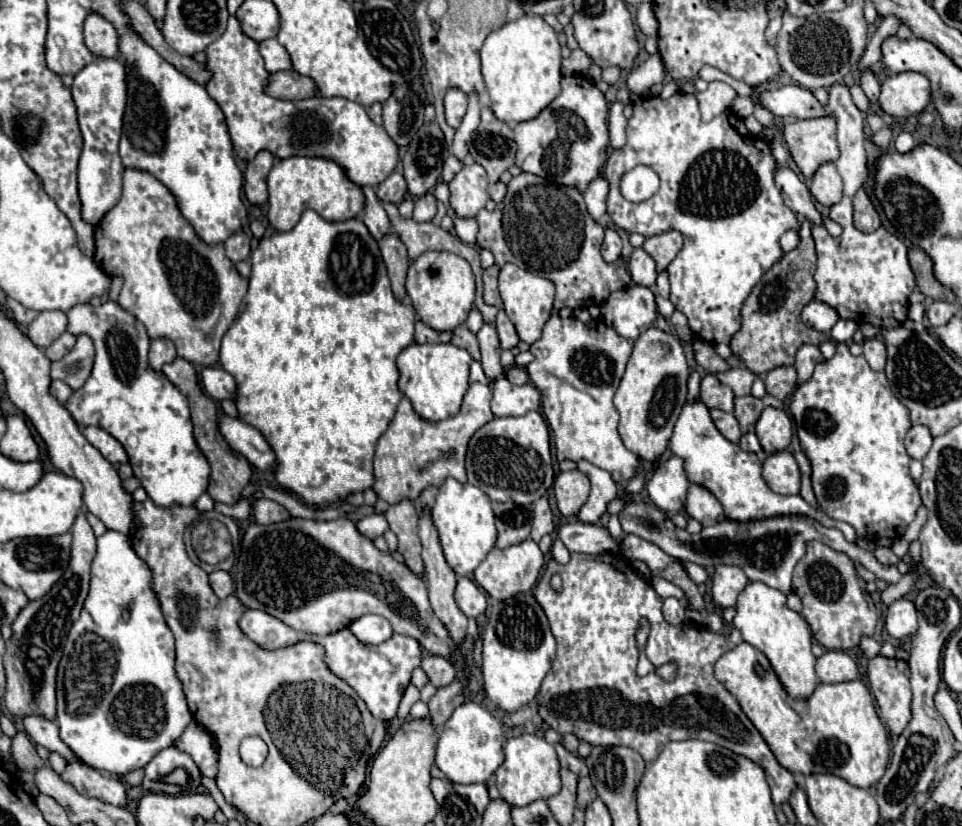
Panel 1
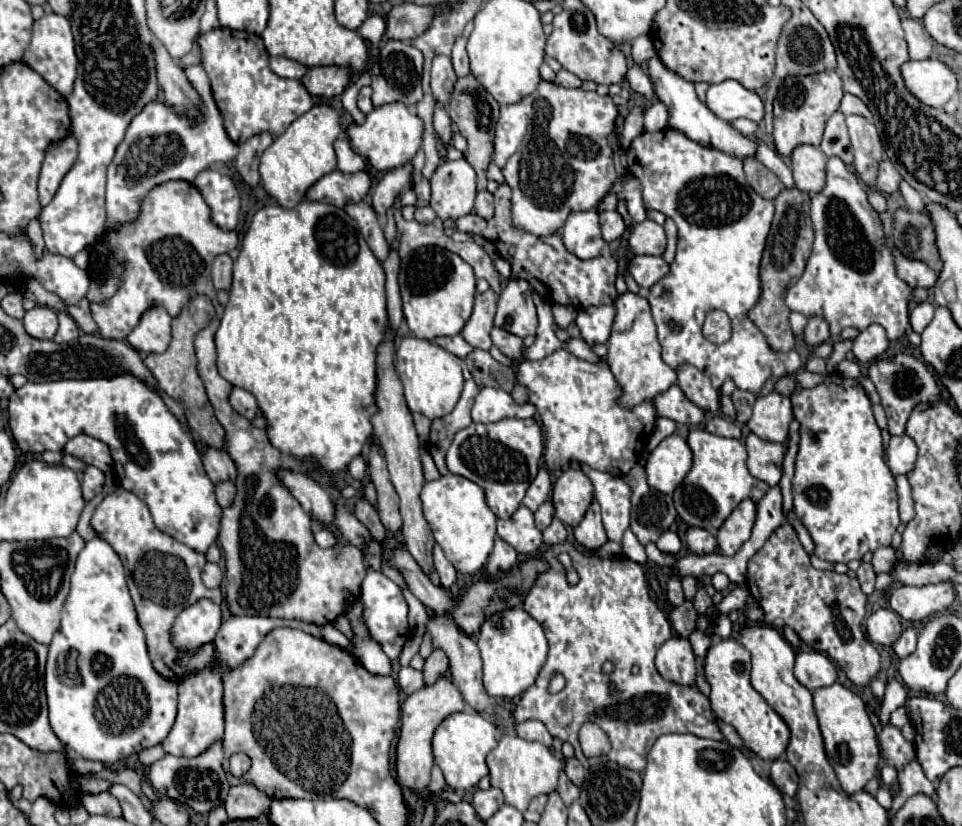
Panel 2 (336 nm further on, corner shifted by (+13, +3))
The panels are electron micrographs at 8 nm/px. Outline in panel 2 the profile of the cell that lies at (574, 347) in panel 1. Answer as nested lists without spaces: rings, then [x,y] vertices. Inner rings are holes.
[[[556,350],[544,360],[522,360],[518,365],[518,382],[528,388],[530,402],[542,418],[543,459],[548,470],[558,470],[570,460],[576,460],[612,476],[626,476],[638,462],[638,436],[642,452],[648,440],[646,436],[652,434],[656,424],[656,412],[650,400],[634,408],[618,404],[622,388],[606,360],[590,364],[566,350]]]

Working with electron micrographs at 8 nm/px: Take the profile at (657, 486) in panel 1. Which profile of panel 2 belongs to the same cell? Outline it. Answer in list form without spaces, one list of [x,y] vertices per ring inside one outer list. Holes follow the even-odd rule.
[[[680,434],[664,438],[648,456],[646,474],[654,490],[672,494],[692,468],[692,450]]]

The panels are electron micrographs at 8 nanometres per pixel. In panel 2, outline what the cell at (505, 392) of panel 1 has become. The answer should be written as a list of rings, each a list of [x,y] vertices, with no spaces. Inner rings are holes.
[[[482,388],[472,406],[472,422],[490,424],[504,418],[532,418],[536,408],[532,404],[518,406],[512,396],[500,388]]]

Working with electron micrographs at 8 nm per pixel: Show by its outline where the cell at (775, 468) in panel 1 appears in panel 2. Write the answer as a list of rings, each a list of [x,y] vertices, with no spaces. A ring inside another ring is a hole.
[[[748,434],[748,470],[754,478],[776,486],[782,476],[782,460],[784,460],[784,444],[768,442],[758,438],[756,434]]]

